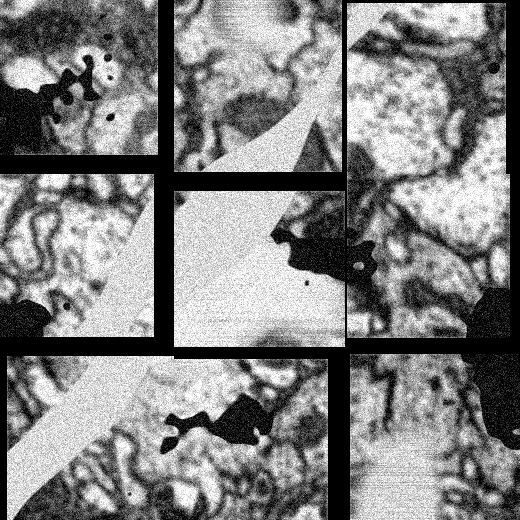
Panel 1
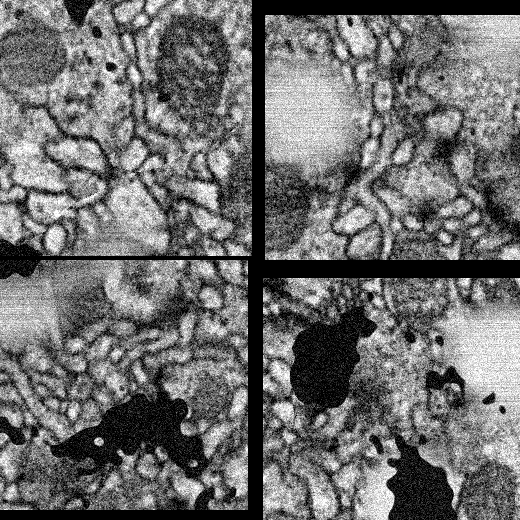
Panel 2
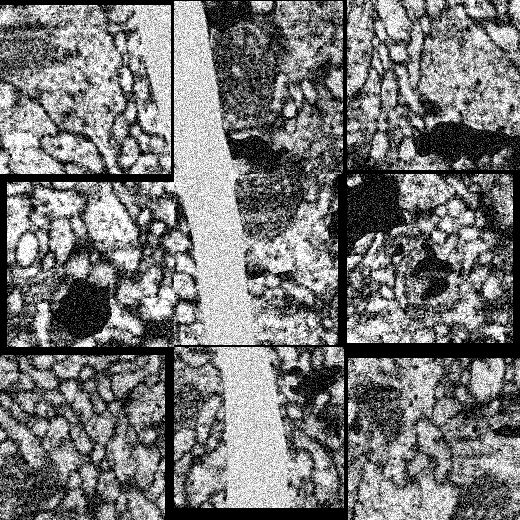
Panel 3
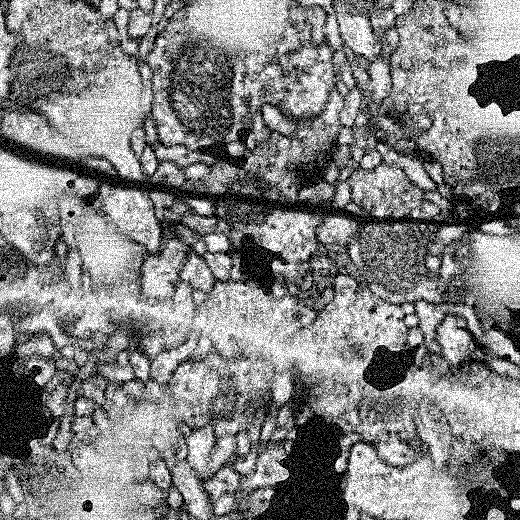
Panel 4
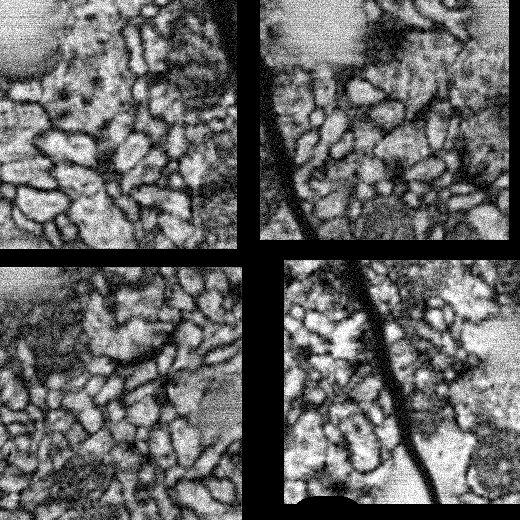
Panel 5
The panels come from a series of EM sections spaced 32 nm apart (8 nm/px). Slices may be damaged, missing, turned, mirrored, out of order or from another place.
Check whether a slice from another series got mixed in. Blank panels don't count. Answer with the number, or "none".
1

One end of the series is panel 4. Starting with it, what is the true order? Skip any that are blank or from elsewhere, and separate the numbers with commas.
4, 3, 2, 5

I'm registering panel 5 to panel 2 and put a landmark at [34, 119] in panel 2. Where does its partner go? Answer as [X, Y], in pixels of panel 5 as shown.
[26, 116]

